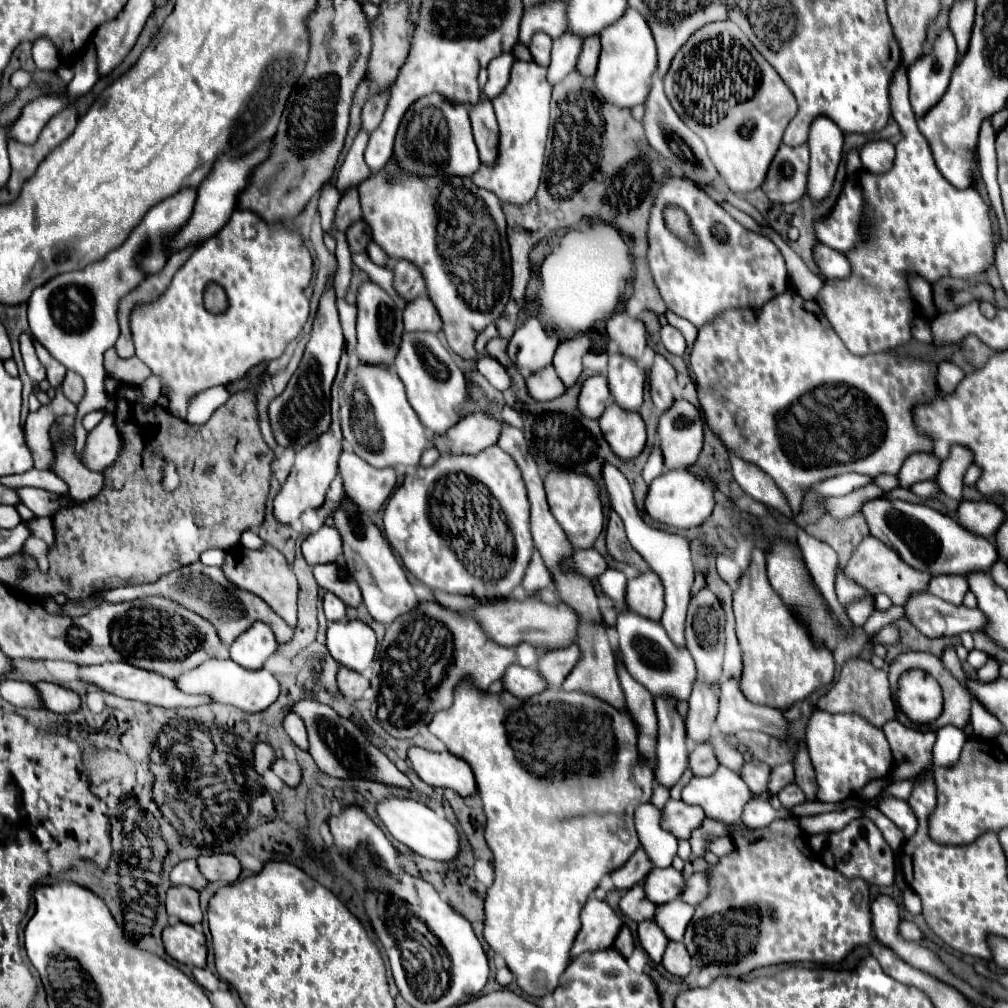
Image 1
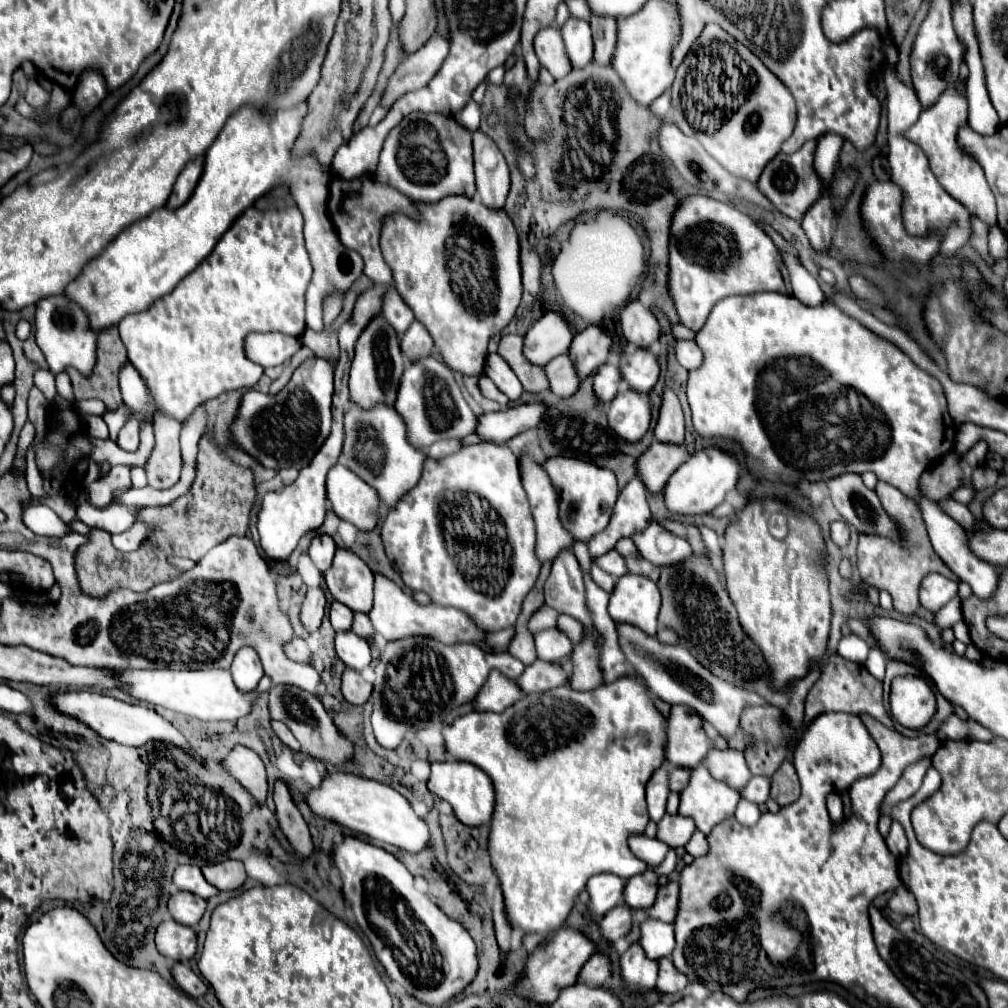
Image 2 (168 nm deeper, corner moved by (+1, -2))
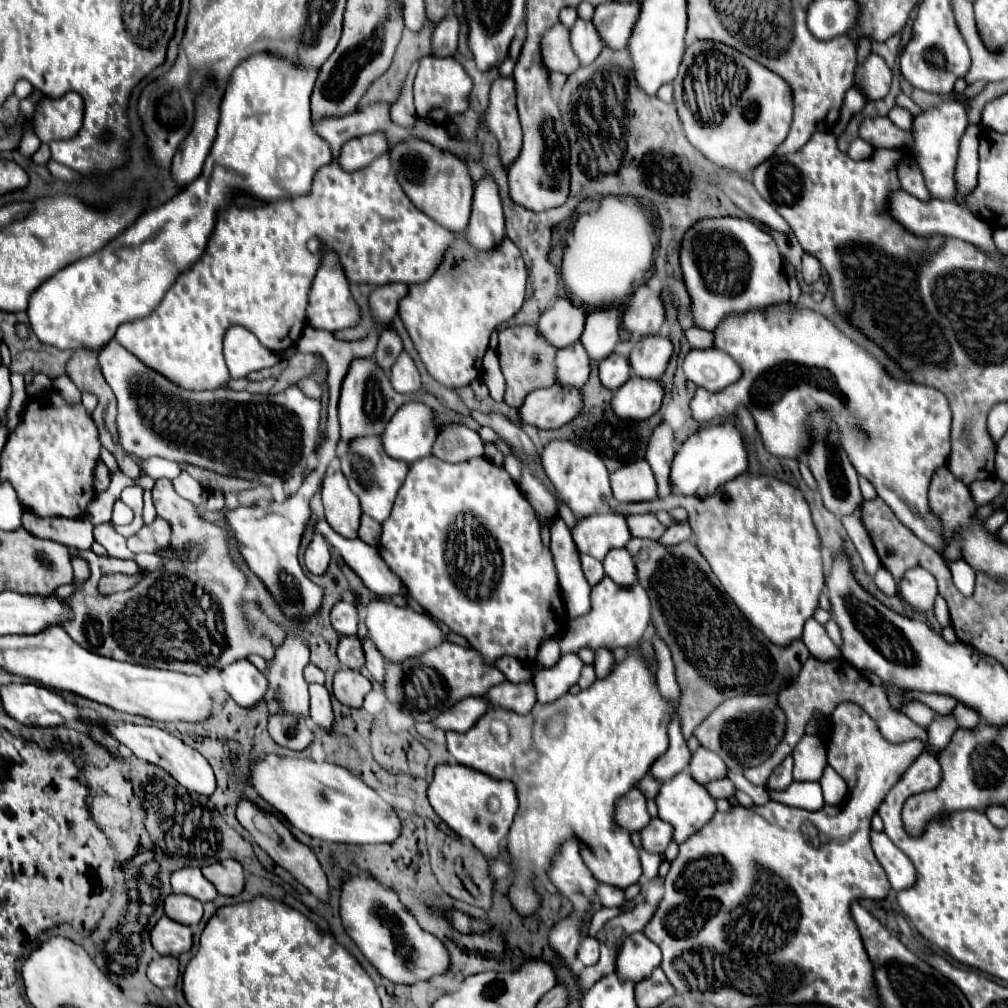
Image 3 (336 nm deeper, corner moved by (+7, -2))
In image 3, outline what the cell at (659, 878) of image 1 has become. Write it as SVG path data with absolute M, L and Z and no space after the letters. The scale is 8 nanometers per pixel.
M600 884L598 886L598 900L602 902L602 906L612 908L612 906L622 906L626 902L626 890L620 890L616 886L608 886L608 884Z

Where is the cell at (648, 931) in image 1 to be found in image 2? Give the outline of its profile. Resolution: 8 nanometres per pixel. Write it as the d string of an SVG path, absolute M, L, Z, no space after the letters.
M638 942L632 944L620 956L620 978L622 978L628 992L644 994L644 992L652 990L656 976L658 976L656 962L650 962L650 958L646 960Z

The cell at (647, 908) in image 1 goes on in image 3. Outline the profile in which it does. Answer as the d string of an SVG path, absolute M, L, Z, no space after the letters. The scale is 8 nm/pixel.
M586 936L580 944L578 960L586 966L592 966L592 964L598 962L598 956L600 956L600 940L594 938L594 936Z

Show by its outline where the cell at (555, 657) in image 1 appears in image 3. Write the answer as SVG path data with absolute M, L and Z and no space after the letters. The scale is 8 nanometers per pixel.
M506 680L498 686L494 686L492 690L488 690L486 700L492 706L514 710L518 714L528 714L532 710L532 706L536 704L536 688L530 680L520 682L520 684Z

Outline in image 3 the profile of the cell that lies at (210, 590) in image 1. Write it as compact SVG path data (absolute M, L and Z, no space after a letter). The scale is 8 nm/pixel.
M308 664L304 668L304 680L306 682L320 682L320 684L324 684L324 672L320 668L316 668L314 664Z

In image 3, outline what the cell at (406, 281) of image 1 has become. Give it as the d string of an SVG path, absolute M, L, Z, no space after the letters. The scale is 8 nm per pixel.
M394 328L384 330L380 334L378 348L374 352L374 358L376 358L378 366L384 368L384 370L390 370L390 366L396 362L400 352L402 352L402 338L400 338L400 334Z

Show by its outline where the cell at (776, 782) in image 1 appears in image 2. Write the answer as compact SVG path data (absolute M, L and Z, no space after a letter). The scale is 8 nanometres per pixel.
M754 776L750 782L738 790L738 794L754 804L764 804L770 796L770 778L764 776Z

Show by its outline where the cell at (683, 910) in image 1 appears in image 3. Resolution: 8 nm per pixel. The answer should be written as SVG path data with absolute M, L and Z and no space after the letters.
M636 932L630 934L620 948L616 958L616 972L620 980L630 978L632 982L640 982L650 976L660 960L660 948L650 938L646 938L644 932Z

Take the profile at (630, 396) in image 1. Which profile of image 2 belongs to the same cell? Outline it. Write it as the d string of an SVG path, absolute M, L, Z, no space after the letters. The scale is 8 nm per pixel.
M636 348L622 356L620 370L632 390L638 390L640 394L648 394L658 382L660 362L650 350Z

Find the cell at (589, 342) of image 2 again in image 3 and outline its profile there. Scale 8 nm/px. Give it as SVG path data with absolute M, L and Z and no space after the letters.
M616 308L594 310L588 314L580 342L586 348L590 360L600 362L614 352L614 346L618 344L618 328L620 312Z

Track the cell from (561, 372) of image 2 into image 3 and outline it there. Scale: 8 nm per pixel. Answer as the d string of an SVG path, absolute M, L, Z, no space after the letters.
M580 342L556 352L556 384L584 386L590 374L590 358Z

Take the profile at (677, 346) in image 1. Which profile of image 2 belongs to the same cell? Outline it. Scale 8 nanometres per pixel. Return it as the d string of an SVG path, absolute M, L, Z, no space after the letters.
M676 342L676 358L678 362L688 368L688 370L696 370L702 364L702 350L696 346L696 342Z

